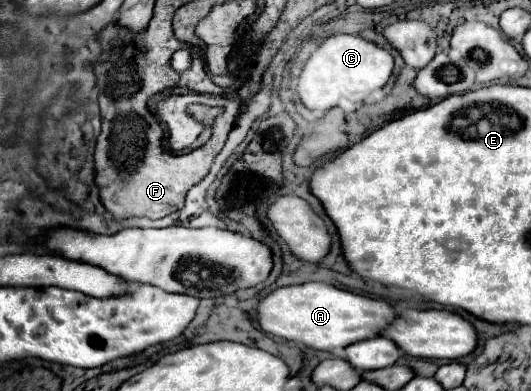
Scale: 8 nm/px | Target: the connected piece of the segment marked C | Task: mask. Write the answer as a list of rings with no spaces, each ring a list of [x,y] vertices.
[[[330,35],[306,61],[298,79],[298,97],[308,109],[328,111],[340,99],[360,103],[374,89],[382,89],[392,75],[394,59],[386,49],[358,37],[358,35]]]

